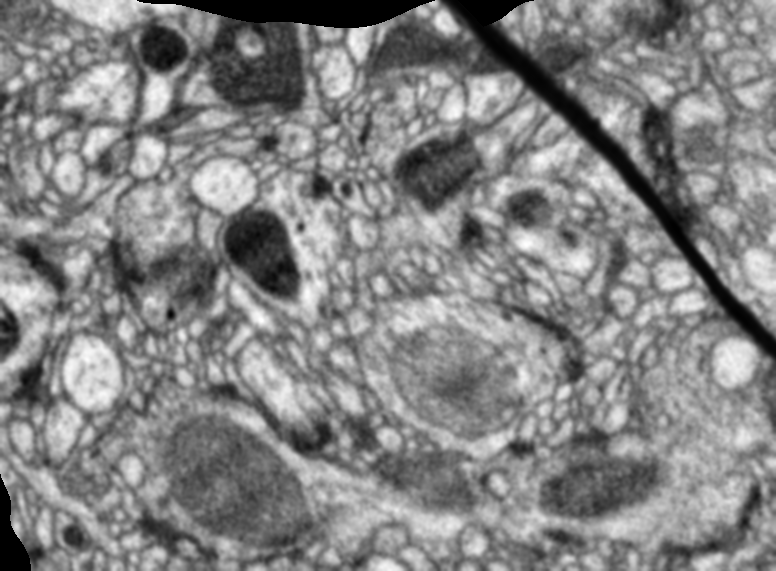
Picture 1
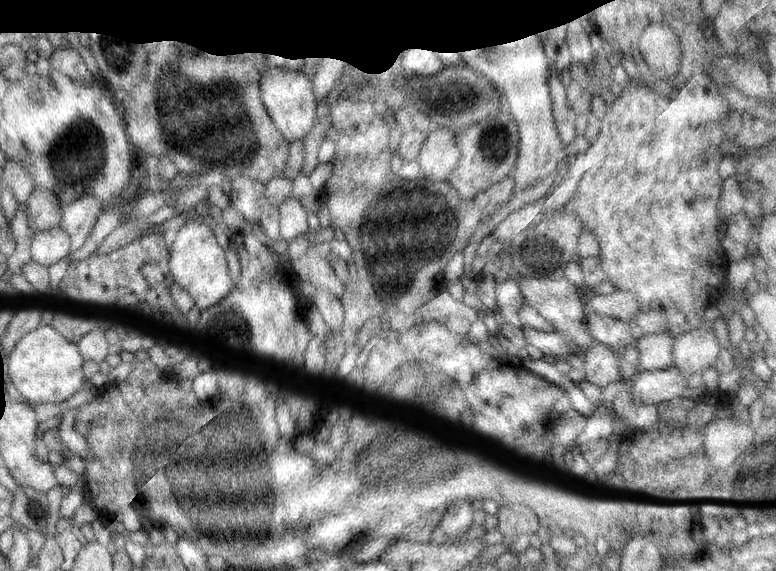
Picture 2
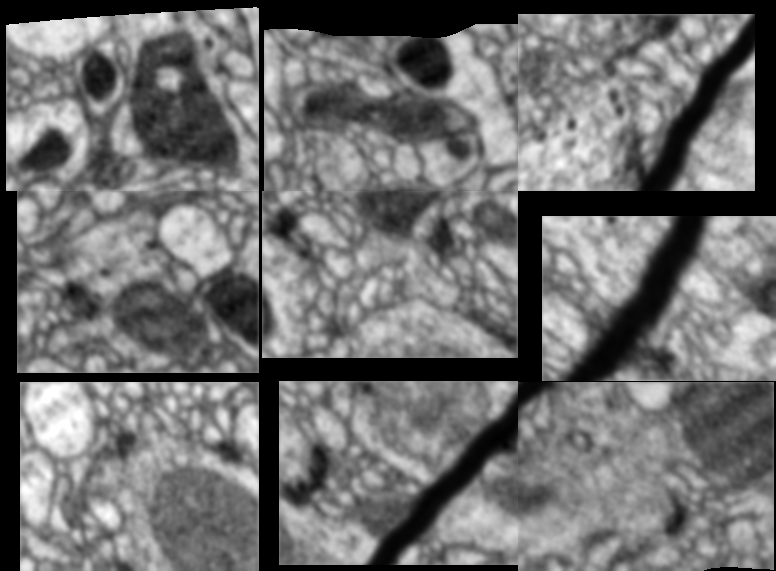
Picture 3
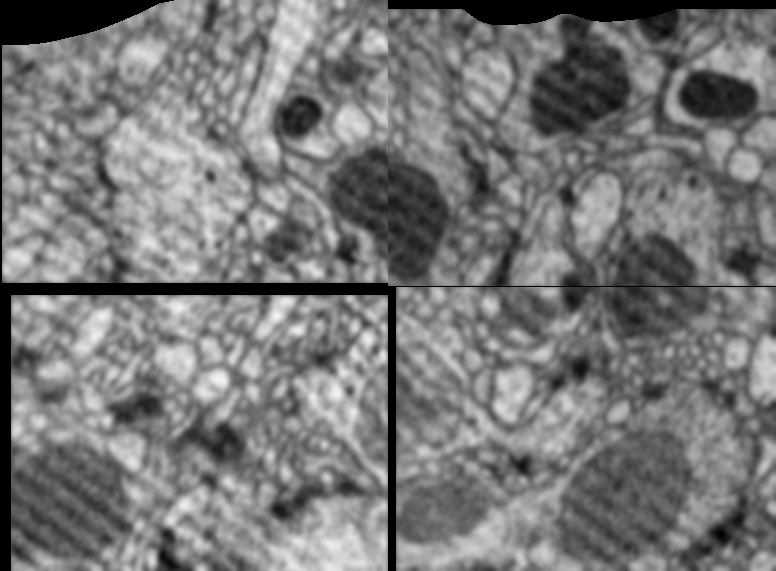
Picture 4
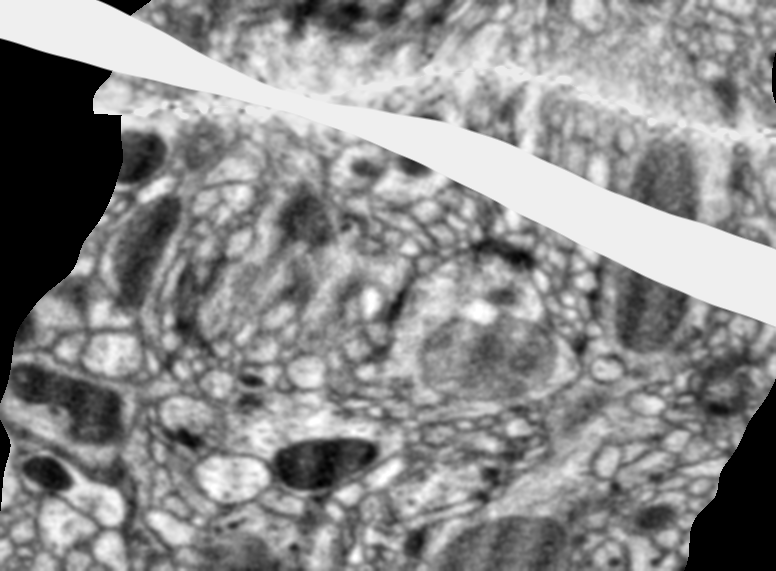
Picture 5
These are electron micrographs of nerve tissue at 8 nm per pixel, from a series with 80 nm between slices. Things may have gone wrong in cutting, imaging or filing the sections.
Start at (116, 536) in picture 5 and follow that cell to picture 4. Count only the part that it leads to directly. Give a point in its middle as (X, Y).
(720, 142)

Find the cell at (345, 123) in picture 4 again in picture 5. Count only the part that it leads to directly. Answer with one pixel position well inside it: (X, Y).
(239, 196)

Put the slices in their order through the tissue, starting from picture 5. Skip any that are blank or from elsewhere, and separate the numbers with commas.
5, 1, 3, 2, 4

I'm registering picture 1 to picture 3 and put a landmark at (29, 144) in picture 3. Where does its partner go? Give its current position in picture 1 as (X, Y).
(79, 104)

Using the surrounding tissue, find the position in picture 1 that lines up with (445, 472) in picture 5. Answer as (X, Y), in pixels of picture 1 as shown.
(302, 393)

